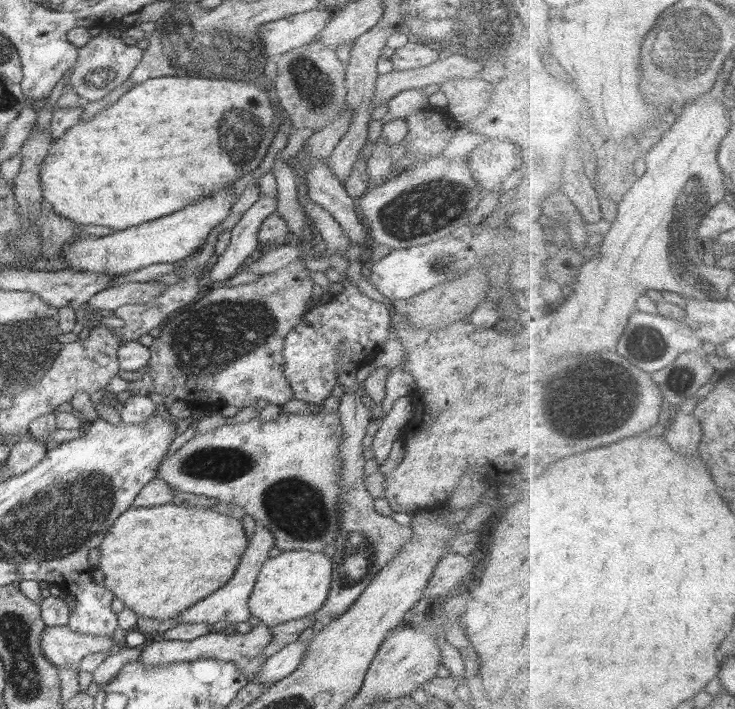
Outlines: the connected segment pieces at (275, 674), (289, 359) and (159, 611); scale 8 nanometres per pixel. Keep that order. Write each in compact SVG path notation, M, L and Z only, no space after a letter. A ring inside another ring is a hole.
M294 641L267 658L255 676L262 686L272 685L286 678L302 662L307 649L307 642Z
M344 280L344 291L330 303L317 305L304 312L302 320L286 336L282 349L283 371L294 392L294 399L316 406L324 404L338 382L337 358L344 351L353 356L359 368L371 364L381 352L390 334L392 307L368 298L356 284Z
M176 502L165 504L162 506L153 506L152 508L134 508L130 507L126 512L123 512L112 525L112 528L106 532L102 544L98 547L100 551L100 559L97 569L104 574L104 586L115 596L121 600L126 608L134 610L140 618L153 618L154 620L162 621L169 618L175 618L182 614L187 608L193 604L204 600L209 594L215 590L222 588L235 573L236 567L248 547L249 539L246 537L244 527L242 527L242 520L238 522L237 518L226 516L220 512L214 512L212 508L191 505L180 505Z

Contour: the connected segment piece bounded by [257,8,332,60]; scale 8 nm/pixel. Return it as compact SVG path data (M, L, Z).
M316 8L261 24L257 31L266 58L270 60L292 51L293 48L314 42L331 16L332 12Z

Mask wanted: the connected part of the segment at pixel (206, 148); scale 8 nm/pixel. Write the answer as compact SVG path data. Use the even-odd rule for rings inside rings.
M159 76L152 77L142 84L134 85L124 93L118 101L109 108L102 109L90 119L81 119L78 124L51 143L49 153L41 164L39 177L43 186L43 198L54 207L54 212L75 222L76 224L94 224L103 228L112 228L115 231L126 230L130 227L137 227L141 224L168 216L186 208L188 204L207 196L213 196L220 192L225 186L233 184L243 175L251 172L264 160L268 147L273 142L273 120L276 111L272 108L269 94L262 86L254 84L253 81L245 80L214 80L213 78L202 78L193 76ZM234 146L242 150L242 154L234 154Z

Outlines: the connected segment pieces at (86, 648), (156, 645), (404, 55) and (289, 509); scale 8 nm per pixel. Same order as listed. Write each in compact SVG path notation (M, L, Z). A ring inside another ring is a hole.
M68 626L46 627L41 634L41 651L57 668L78 668L85 656L109 651L121 642L121 635L80 634Z
M264 623L255 626L250 632L245 634L210 632L204 634L204 636L195 638L193 641L164 640L158 637L152 640L151 644L141 647L141 655L136 661L140 661L151 667L163 667L172 663L194 662L200 659L218 659L219 661L233 662L236 656L260 656L265 651L265 648L272 642L272 639L273 634L271 627L266 627Z
M408 42L403 47L397 48L390 57L394 71L410 70L420 66L428 66L436 62L443 54L436 48L423 45L422 42Z
M334 411L333 413L319 412L317 414L290 414L282 412L276 419L262 422L258 420L247 420L236 424L223 424L222 426L205 432L204 434L196 433L194 438L190 439L178 451L163 457L162 462L157 468L157 477L164 480L174 490L182 490L182 492L190 492L196 496L207 496L208 498L216 498L219 502L230 504L237 504L244 509L245 514L250 514L257 523L262 524L276 539L276 547L281 551L310 551L322 552L326 545L335 543L338 529L340 526L339 519L339 504L341 504L341 494L343 488L337 483L341 479L341 471L343 462L339 457L339 446L343 441L342 425L340 424L339 414Z

